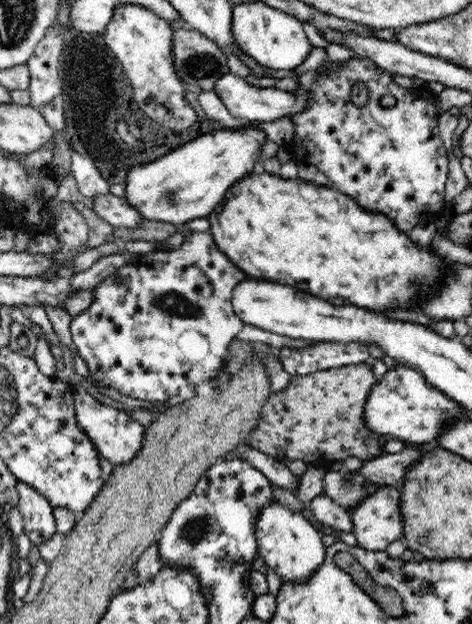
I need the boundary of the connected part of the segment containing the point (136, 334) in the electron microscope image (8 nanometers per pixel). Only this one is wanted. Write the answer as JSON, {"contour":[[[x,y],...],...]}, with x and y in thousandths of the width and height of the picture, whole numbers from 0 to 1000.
{"contour":[[[407,370],[388,380],[390,388],[364,401],[324,401],[322,404],[305,404],[305,407],[286,410],[286,417],[261,428],[244,433],[233,442],[220,444],[214,454],[208,454],[197,465],[195,489],[184,492],[172,503],[155,508],[146,521],[155,550],[163,558],[163,566],[172,569],[189,598],[197,607],[206,609],[206,615],[227,619],[229,622],[244,623],[244,627],[286,639],[305,639],[320,644],[345,644],[358,638],[371,636],[383,630],[388,620],[419,619],[415,628],[417,635],[432,630],[443,631],[458,619],[464,604],[475,601],[472,585],[477,585],[477,572],[485,563],[485,551],[498,543],[498,538],[511,527],[517,518],[508,508],[502,508],[494,490],[489,489],[492,466],[502,455],[515,449],[528,447],[517,434],[511,434],[462,396],[456,393],[451,378],[443,370],[422,372]]]}

